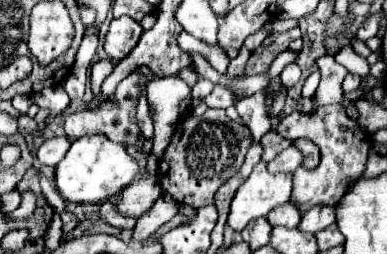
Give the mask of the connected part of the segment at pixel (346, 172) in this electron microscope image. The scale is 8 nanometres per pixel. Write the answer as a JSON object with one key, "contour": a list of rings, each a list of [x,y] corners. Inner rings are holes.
{"contour":[[[340,104],[322,106],[316,110],[316,114],[292,112],[290,116],[284,116],[280,120],[278,134],[290,140],[310,138],[322,152],[322,160],[320,160],[318,168],[314,168],[314,170],[298,168],[294,172],[290,204],[298,206],[300,212],[306,212],[314,206],[336,206],[340,202],[340,198],[344,196],[346,182],[350,178],[358,178],[362,174],[362,170],[366,168],[370,140],[368,140],[366,132],[358,126],[358,122],[346,116],[344,106],[340,106]]]}

